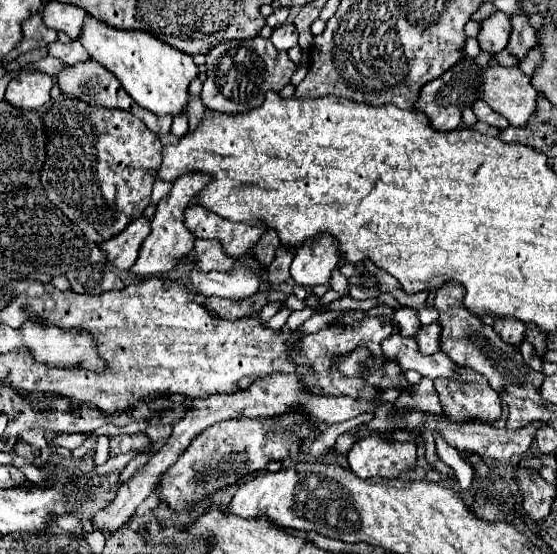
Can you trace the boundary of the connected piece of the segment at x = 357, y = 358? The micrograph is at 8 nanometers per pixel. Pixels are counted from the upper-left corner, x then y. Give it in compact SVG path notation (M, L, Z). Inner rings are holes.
M359 347L359 349L355 349L351 355L337 357L337 359L335 359L335 367L337 367L343 375L351 377L351 375L359 375L359 373L361 373L361 363L365 363L367 359L369 359L369 351Z

